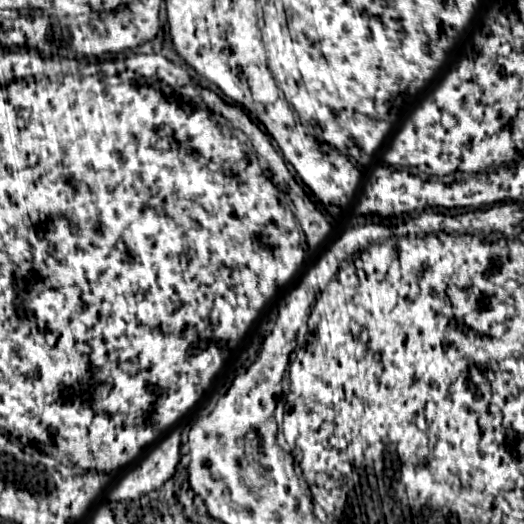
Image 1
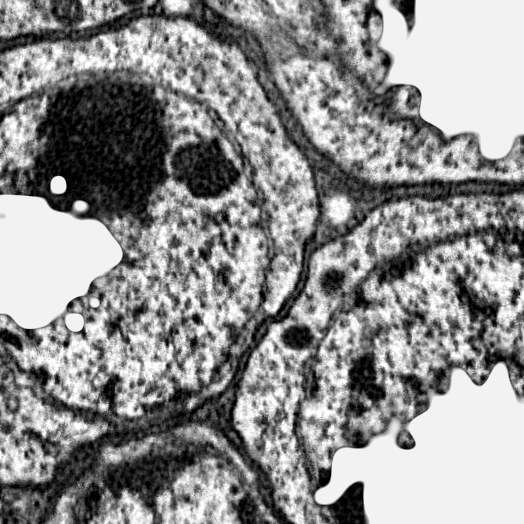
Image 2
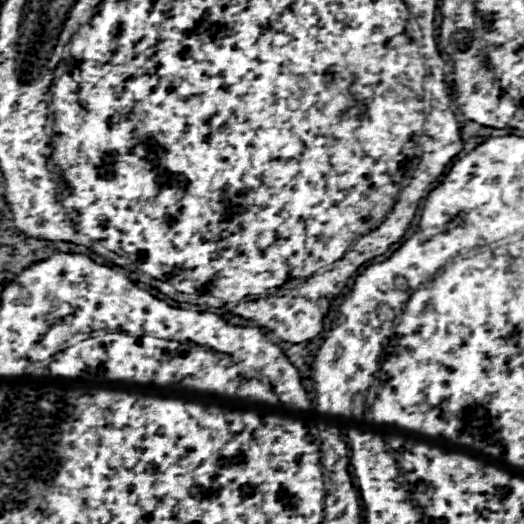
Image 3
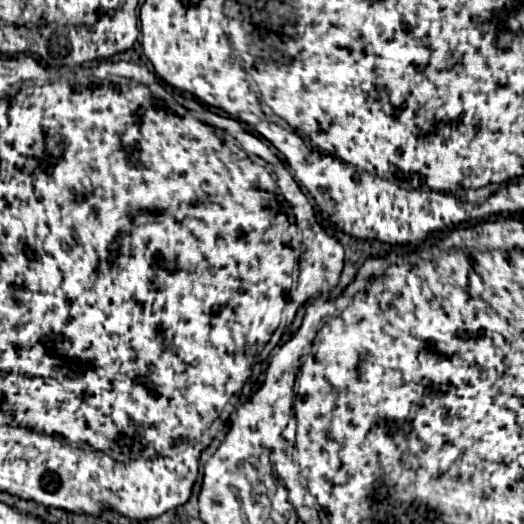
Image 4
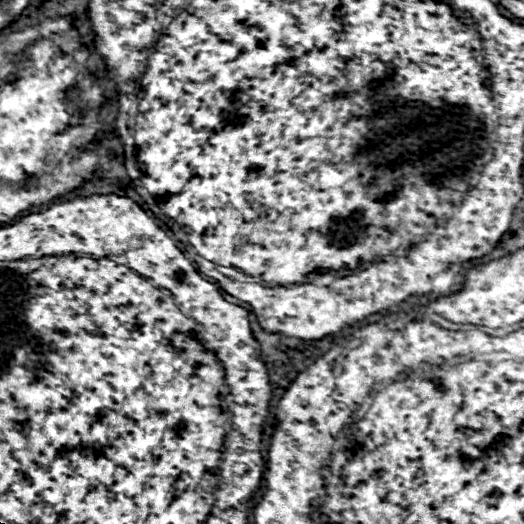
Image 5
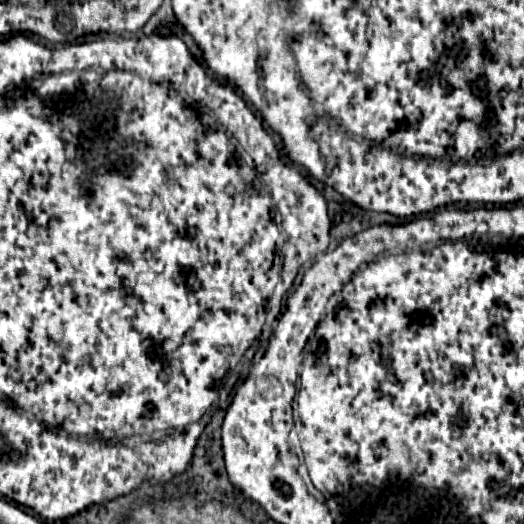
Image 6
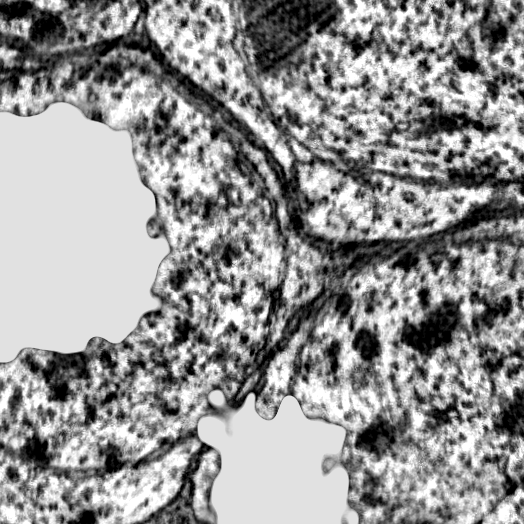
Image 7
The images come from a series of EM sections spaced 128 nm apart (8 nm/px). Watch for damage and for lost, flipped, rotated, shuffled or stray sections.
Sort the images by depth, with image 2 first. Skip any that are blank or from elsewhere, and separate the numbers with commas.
2, 5, 6, 3, 1, 4, 7

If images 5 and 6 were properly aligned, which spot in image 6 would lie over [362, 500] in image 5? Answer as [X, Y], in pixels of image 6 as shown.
[461, 103]

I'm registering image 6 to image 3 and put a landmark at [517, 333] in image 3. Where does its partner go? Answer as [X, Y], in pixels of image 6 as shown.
[355, 15]

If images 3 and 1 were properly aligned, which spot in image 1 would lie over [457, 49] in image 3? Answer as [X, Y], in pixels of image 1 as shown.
[71, 33]

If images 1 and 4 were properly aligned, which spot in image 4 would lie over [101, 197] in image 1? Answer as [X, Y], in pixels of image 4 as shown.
[94, 192]

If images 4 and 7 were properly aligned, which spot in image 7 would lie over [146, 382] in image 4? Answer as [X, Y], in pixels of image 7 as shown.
[146, 380]

